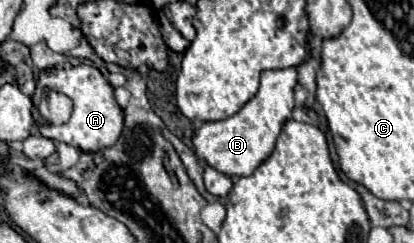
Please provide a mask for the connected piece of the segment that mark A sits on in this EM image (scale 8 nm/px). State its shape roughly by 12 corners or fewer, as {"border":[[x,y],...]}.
{"border":[[95,66],[43,70],[39,86],[73,100],[61,126],[39,126],[83,152],[115,144],[123,110]]}

